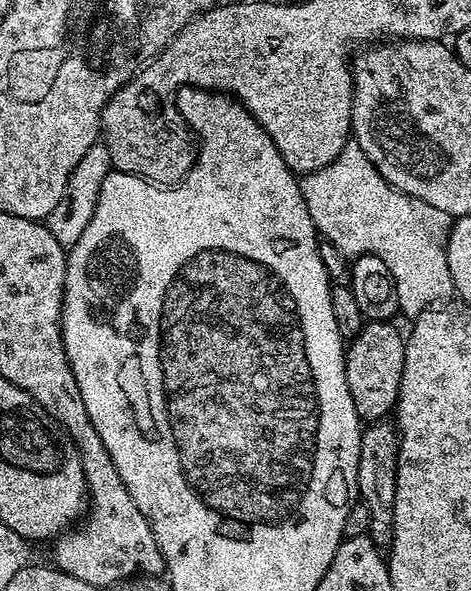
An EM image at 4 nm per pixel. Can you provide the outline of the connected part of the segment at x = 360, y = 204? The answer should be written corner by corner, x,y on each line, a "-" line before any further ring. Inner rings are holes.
349,142
337,154
329,166
316,172
308,172
300,179
299,189
305,198
305,206
309,210
309,218
313,218
316,233
329,241
341,254
348,258
356,256
376,256
389,266
389,274
393,274
393,282
397,286
400,313
405,317
419,316
425,309
442,305
455,296
453,278
449,274
447,261
447,239
451,233
453,218
445,210
437,210
421,198
411,196
395,189
369,162
367,155
359,145

